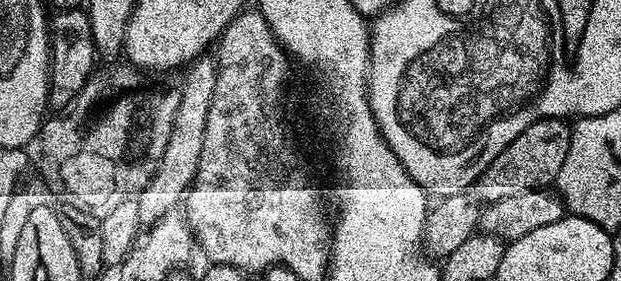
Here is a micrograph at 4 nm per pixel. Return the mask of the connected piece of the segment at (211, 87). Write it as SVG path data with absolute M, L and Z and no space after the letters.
M203 53L189 64L185 72L186 85L181 86L182 100L176 113L176 121L172 133L168 137L168 145L164 149L164 157L146 188L138 192L139 221L143 228L149 229L175 210L177 203L183 202L189 192L200 161L200 145L204 145L204 125L208 121L208 109L212 101L212 93L216 89L218 61L213 54Z

